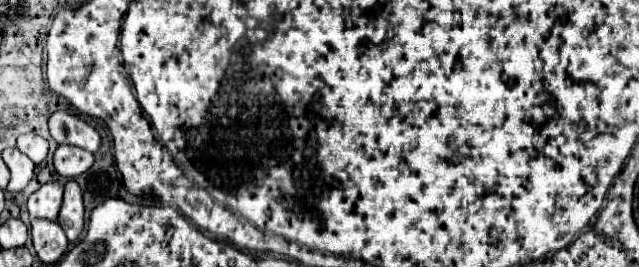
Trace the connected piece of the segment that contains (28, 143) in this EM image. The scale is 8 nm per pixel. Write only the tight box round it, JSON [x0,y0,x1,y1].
[18,133,48,165]

